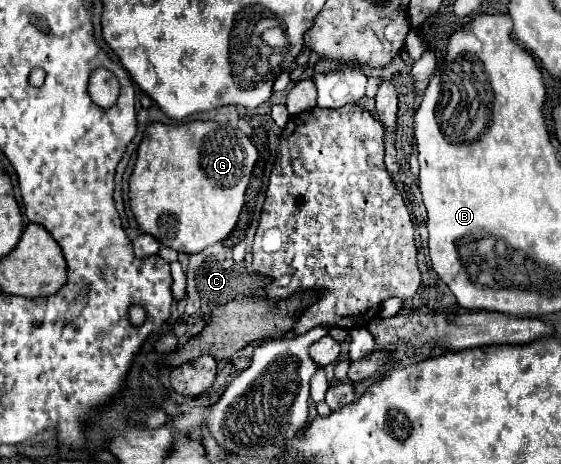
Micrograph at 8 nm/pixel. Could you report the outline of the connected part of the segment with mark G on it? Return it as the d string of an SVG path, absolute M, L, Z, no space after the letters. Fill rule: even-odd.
M193 121L185 125L151 123L137 149L137 161L129 179L129 205L139 229L155 237L161 247L171 247L187 255L201 253L205 247L227 239L243 209L245 189L255 163L257 149L239 129L215 121Z

